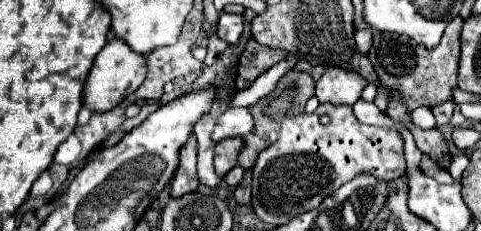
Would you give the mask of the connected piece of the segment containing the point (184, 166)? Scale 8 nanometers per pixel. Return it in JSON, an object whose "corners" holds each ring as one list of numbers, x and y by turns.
{"corners":[[191,134,189,142,179,152,179,166,175,170,173,182,171,182,171,198,181,198,185,194,197,192,199,179,197,175,197,140]]}

